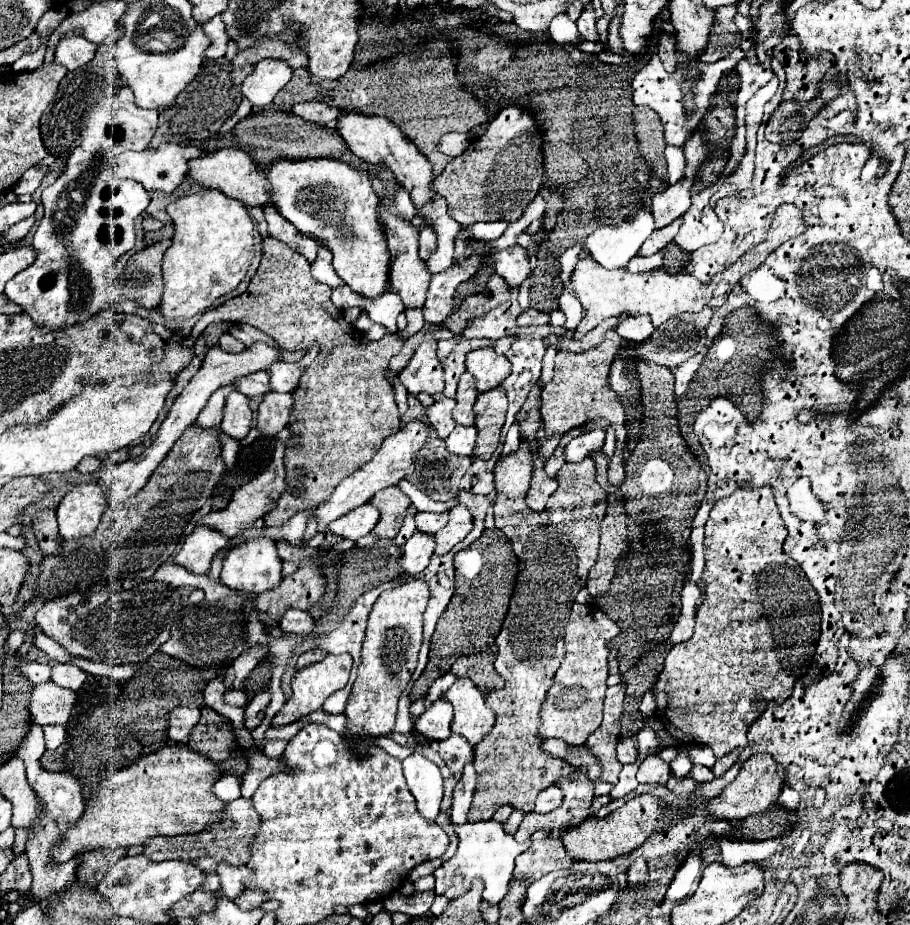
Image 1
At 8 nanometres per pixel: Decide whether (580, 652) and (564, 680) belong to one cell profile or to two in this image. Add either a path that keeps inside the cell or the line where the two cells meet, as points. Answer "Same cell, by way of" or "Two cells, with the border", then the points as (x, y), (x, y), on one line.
Same cell, by way of (569, 665)

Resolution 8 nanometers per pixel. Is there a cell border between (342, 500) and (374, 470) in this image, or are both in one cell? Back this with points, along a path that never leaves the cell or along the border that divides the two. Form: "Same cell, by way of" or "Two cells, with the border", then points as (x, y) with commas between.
Same cell, by way of (344, 493), (359, 488)

